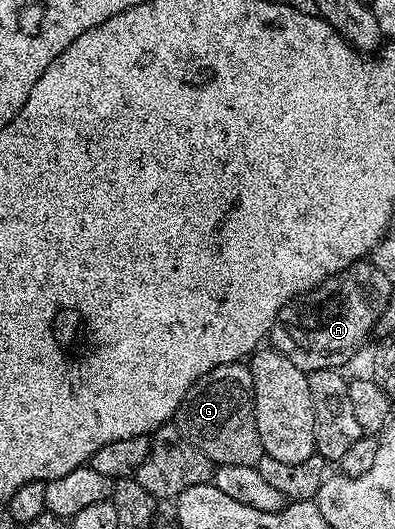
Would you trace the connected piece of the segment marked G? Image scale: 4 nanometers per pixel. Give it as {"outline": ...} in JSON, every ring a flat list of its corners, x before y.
{"outline":[[246,363,219,364,192,384,175,411,173,423,216,465,258,465,265,455,255,425,255,383]]}

